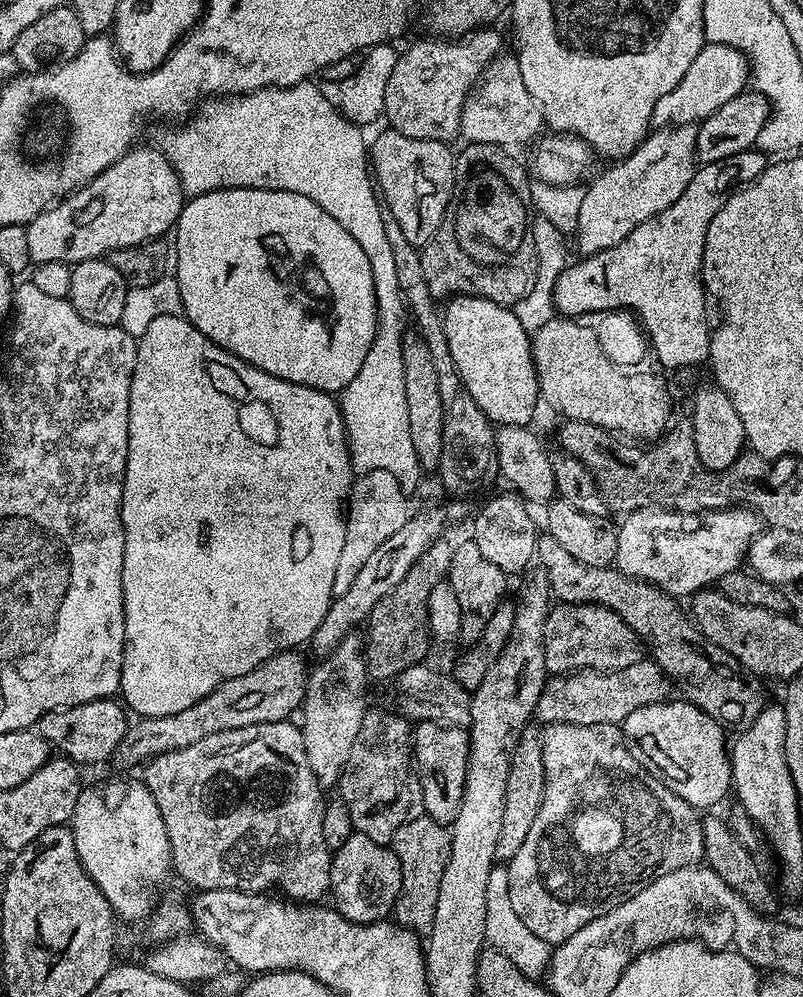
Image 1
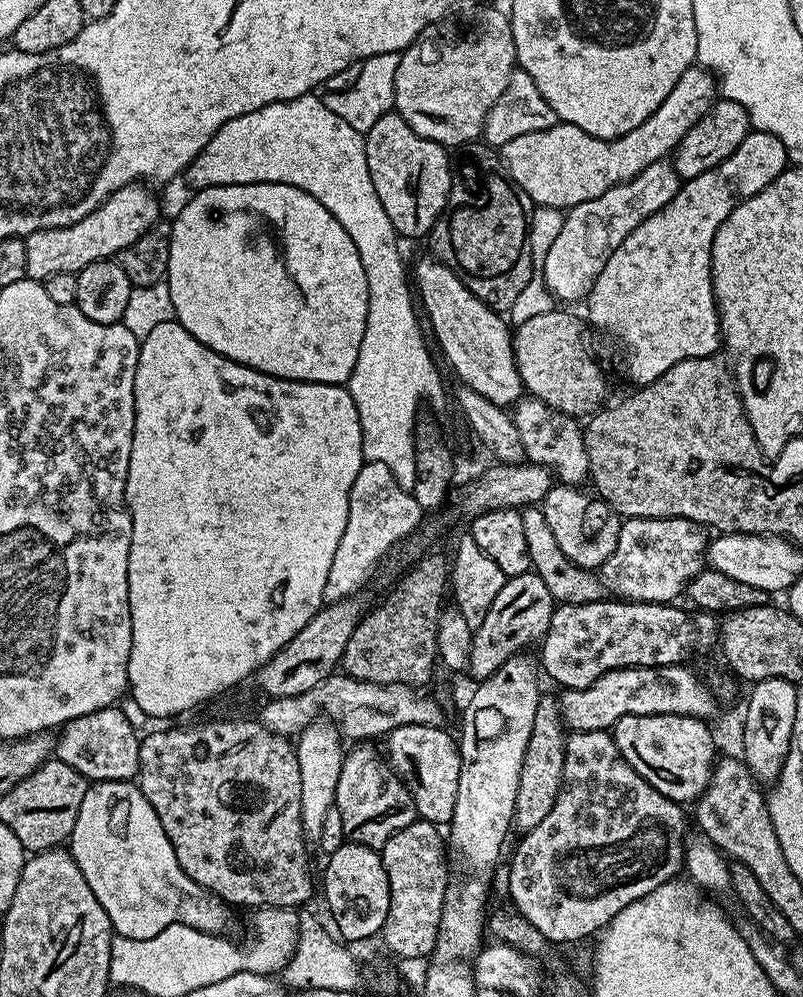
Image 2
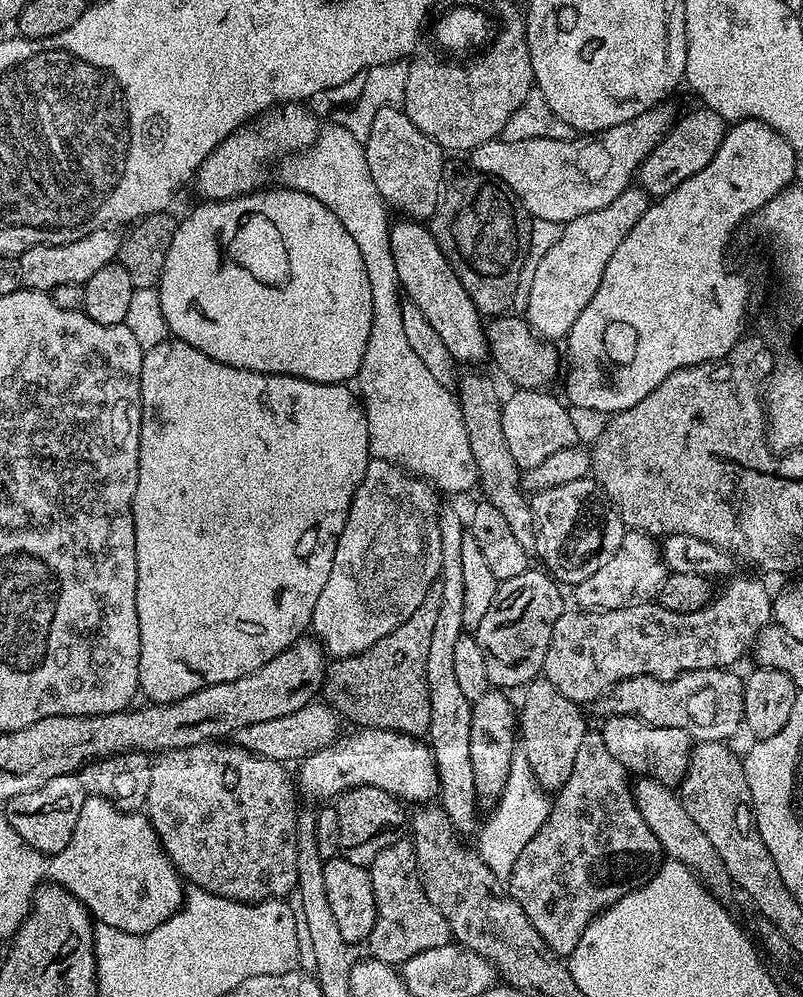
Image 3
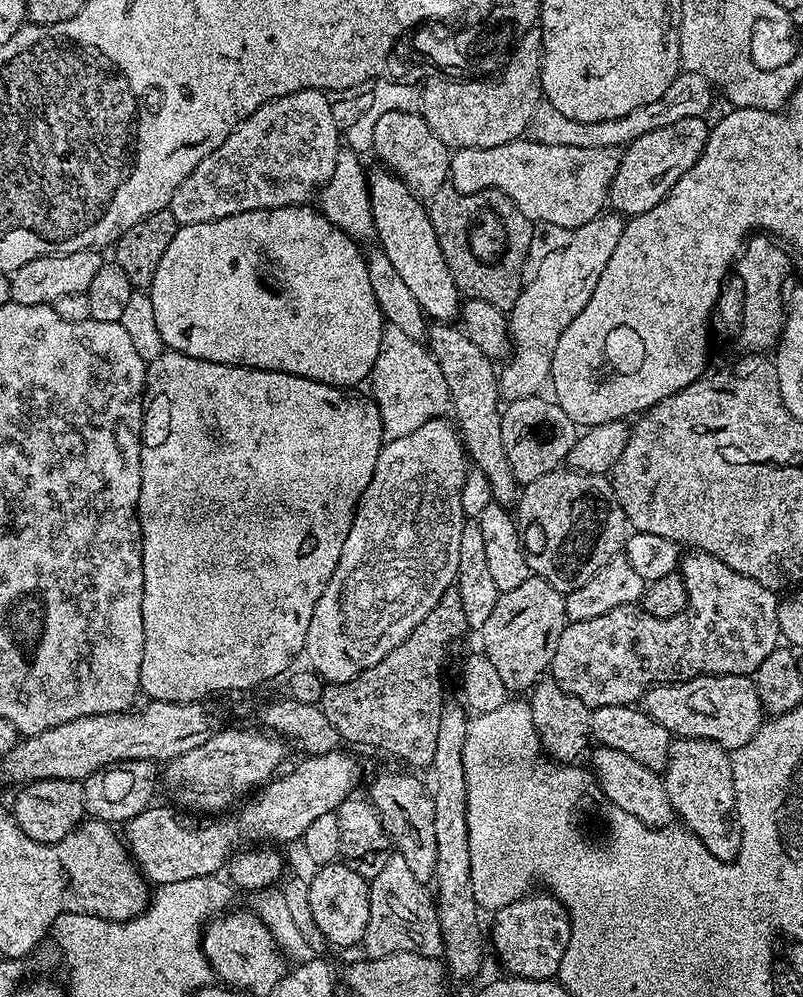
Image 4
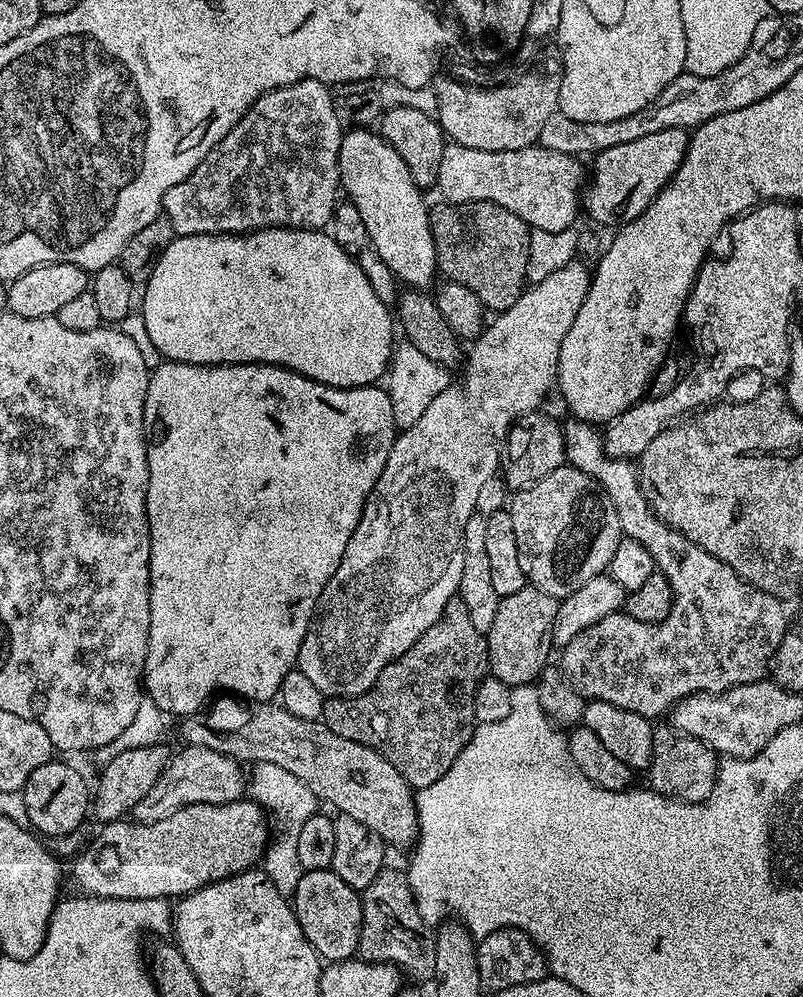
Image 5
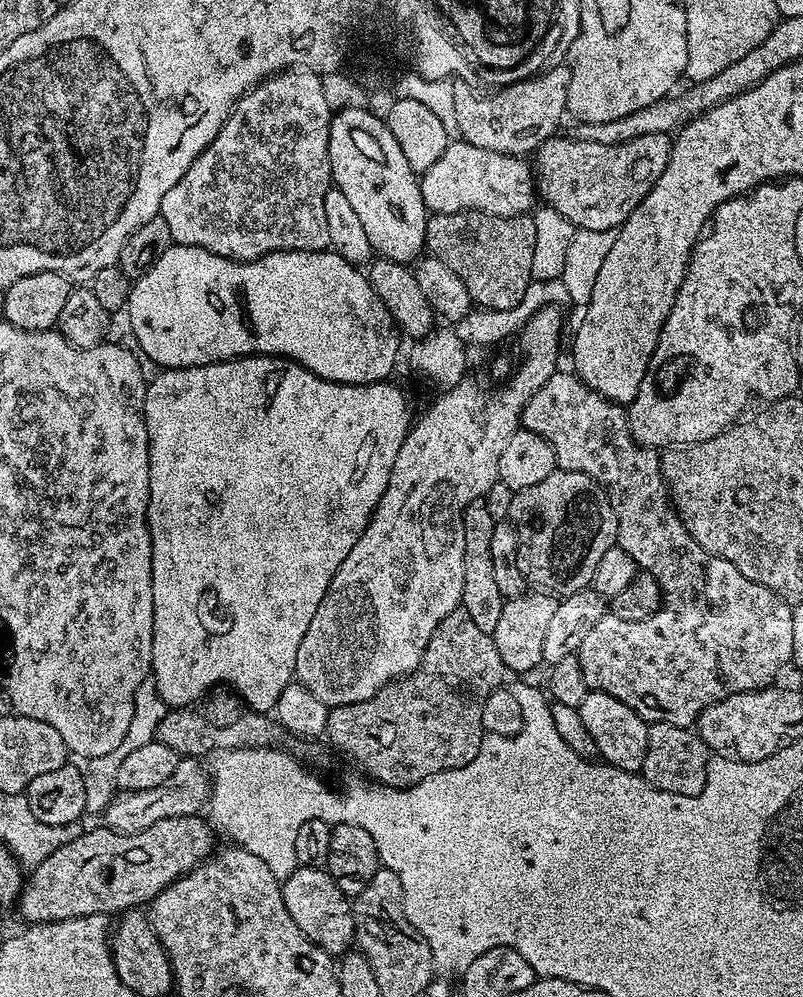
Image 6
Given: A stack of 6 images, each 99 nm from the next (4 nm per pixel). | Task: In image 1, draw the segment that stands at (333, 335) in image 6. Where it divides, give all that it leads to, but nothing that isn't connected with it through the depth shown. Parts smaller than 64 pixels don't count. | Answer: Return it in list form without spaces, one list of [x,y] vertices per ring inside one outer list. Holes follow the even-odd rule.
[[[227,188],[226,190],[214,190],[210,194],[191,197],[191,199],[185,203],[184,209],[181,210],[180,216],[176,220],[174,229],[174,237],[175,236],[174,277],[177,280],[178,291],[181,294],[182,315],[187,323],[194,325],[198,330],[202,330],[202,334],[206,334],[206,338],[210,338],[218,346],[225,348],[225,350],[232,353],[232,355],[242,358],[247,364],[252,364],[258,370],[266,370],[266,374],[274,374],[286,382],[294,382],[298,386],[310,386],[314,390],[322,390],[329,394],[339,394],[343,392],[345,386],[353,380],[354,374],[358,374],[358,370],[362,370],[362,362],[366,362],[366,354],[370,350],[370,346],[376,337],[376,299],[374,298],[374,278],[370,274],[370,262],[367,261],[362,246],[358,246],[358,242],[346,231],[346,226],[342,226],[342,222],[338,222],[338,218],[326,214],[326,210],[322,210],[322,206],[318,206],[318,202],[310,202],[310,198],[306,198],[302,194],[287,192],[286,190],[262,190],[261,188]]]

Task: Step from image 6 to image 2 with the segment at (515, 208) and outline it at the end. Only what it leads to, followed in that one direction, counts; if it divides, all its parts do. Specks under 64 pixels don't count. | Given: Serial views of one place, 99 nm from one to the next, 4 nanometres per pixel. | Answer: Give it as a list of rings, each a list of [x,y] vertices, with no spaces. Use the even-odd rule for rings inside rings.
[[[693,66],[686,70],[686,74],[682,74],[682,78],[678,78],[678,82],[674,82],[674,90],[666,94],[666,102],[662,102],[662,106],[658,106],[658,110],[654,110],[654,114],[650,114],[650,118],[646,118],[642,126],[634,126],[630,134],[622,134],[613,140],[603,140],[586,134],[586,130],[578,130],[578,126],[558,122],[546,130],[538,130],[534,134],[521,134],[519,138],[514,138],[514,142],[499,145],[498,155],[502,161],[503,171],[513,184],[517,184],[528,195],[533,205],[567,210],[582,202],[590,202],[590,198],[606,194],[606,190],[634,179],[639,172],[646,170],[646,166],[665,159],[680,145],[690,126],[694,126],[694,122],[698,122],[702,114],[711,110],[717,96],[718,85],[715,79],[703,68]]]

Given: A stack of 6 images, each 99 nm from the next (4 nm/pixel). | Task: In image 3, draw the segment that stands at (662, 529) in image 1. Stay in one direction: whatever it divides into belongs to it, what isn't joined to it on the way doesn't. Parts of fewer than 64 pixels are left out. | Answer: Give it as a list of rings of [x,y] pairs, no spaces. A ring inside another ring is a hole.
[[[625,531],[622,546],[614,550],[614,558],[602,566],[590,578],[571,589],[576,599],[575,607],[586,612],[609,612],[622,610],[635,604],[647,604],[655,601],[660,594],[660,587],[664,581],[666,569],[664,558],[657,541],[644,532]]]

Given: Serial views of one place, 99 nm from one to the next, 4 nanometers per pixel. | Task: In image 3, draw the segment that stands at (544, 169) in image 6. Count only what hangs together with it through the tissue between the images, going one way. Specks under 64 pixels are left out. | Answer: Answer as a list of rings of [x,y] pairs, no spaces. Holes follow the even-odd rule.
[[[697,106],[693,112],[677,119],[672,129],[654,146],[654,150],[640,164],[638,173],[639,187],[648,193],[649,197],[659,198],[670,194],[690,174],[698,174],[718,154],[718,146],[722,146],[722,138],[726,131],[726,122],[714,110]]]

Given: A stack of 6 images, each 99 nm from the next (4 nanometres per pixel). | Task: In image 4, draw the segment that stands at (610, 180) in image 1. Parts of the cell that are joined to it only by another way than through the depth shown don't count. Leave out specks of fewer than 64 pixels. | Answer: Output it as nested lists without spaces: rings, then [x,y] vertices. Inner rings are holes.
[[[615,210],[605,211],[595,216],[590,222],[571,229],[572,237],[562,250],[550,253],[542,266],[539,267],[538,278],[534,282],[523,285],[518,302],[510,310],[508,316],[508,330],[512,342],[510,359],[498,372],[500,395],[505,401],[511,402],[518,398],[537,395],[540,388],[549,383],[554,362],[554,350],[558,350],[558,338],[562,338],[562,330],[582,314],[586,302],[590,302],[590,294],[594,294],[594,286],[598,286],[598,278],[602,270],[606,270],[606,262],[610,262],[610,254],[618,247],[618,238],[622,238],[626,220],[621,213]]]

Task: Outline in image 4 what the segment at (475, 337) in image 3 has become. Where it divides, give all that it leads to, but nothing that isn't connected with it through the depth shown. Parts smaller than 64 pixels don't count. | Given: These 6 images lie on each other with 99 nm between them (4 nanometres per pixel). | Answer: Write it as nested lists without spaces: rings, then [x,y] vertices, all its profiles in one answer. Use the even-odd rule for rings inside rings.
[[[373,171],[368,177],[368,197],[378,247],[386,254],[386,258],[390,258],[394,270],[414,293],[414,299],[418,306],[422,306],[429,321],[455,321],[460,314],[462,293],[450,274],[450,266],[446,266],[446,258],[442,254],[442,246],[438,246],[438,234],[434,234],[427,207],[421,197],[410,192],[394,173],[379,171]]]

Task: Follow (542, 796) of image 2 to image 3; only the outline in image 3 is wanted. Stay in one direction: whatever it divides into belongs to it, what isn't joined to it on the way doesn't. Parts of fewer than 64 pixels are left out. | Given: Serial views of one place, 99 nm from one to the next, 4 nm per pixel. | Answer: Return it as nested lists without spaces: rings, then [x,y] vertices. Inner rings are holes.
[[[537,678],[531,680],[523,689],[524,705],[518,708],[518,740],[522,745],[522,755],[534,774],[536,783],[549,794],[559,792],[562,786],[566,786],[566,778],[570,778],[574,770],[574,761],[578,755],[578,749],[582,747],[582,738],[590,731],[590,724],[584,721],[581,705],[574,703],[558,686],[554,686],[548,680]]]

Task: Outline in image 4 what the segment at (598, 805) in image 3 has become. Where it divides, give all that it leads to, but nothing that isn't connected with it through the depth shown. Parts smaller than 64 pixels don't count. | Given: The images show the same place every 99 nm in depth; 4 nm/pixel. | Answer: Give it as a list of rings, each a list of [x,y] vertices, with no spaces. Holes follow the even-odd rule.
[[[543,894],[544,896],[532,895],[525,895],[513,904],[508,904],[505,908],[495,909],[496,921],[492,924],[490,944],[496,947],[501,962],[512,971],[509,973],[513,977],[522,980],[550,980],[559,977],[560,963],[566,954],[566,946],[570,942],[572,920],[568,916],[568,909],[565,908],[561,900],[557,900],[548,894]]]

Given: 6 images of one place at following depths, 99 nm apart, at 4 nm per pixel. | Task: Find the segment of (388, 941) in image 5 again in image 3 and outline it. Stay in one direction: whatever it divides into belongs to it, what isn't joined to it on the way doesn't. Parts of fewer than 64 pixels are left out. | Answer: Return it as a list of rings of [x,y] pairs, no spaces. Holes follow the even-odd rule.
[[[411,839],[395,840],[383,848],[370,866],[374,900],[376,902],[376,921],[366,941],[371,959],[393,966],[402,966],[414,954],[422,950],[434,950],[434,946],[446,946],[452,940],[446,918],[438,914],[436,907],[428,901],[420,875],[416,869],[416,855]]]

